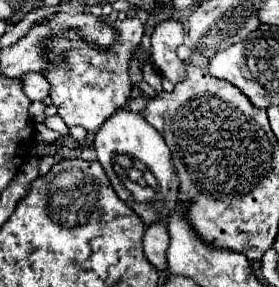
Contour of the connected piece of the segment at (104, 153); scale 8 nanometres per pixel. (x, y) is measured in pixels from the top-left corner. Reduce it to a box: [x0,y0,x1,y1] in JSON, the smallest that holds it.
[95,109,179,227]

